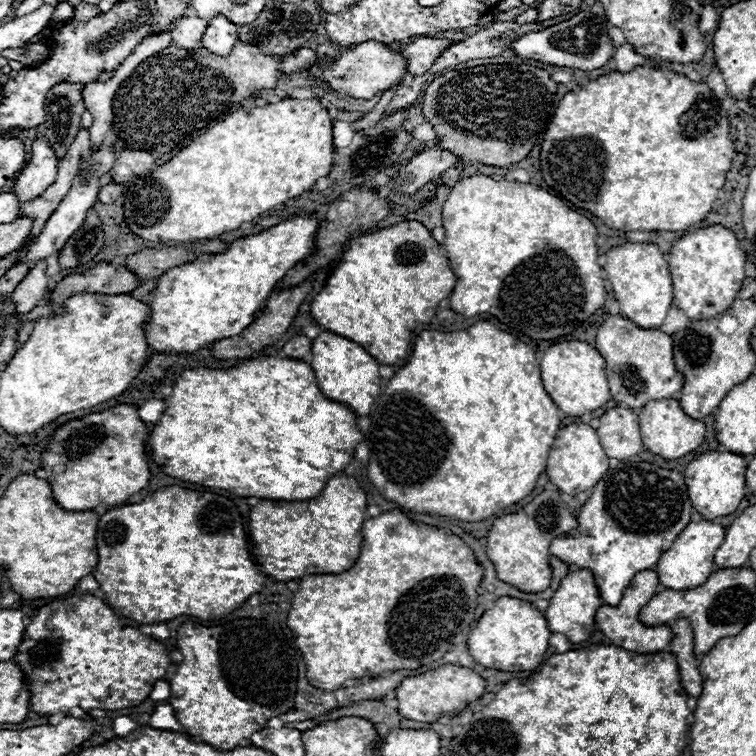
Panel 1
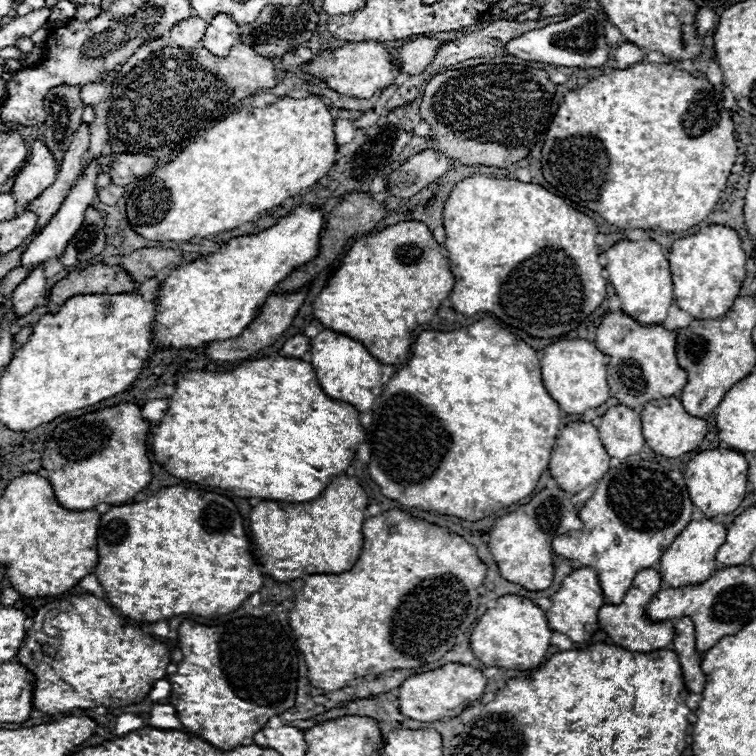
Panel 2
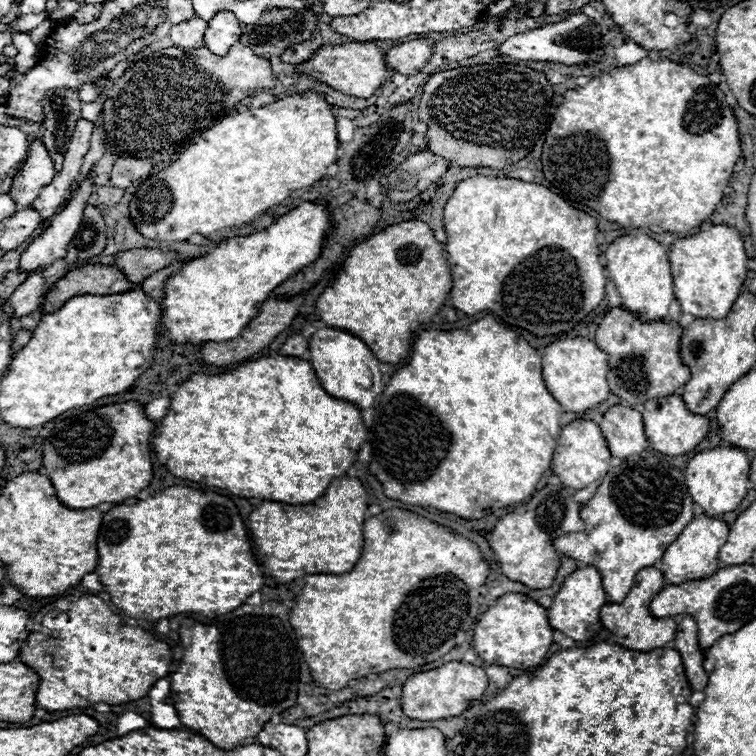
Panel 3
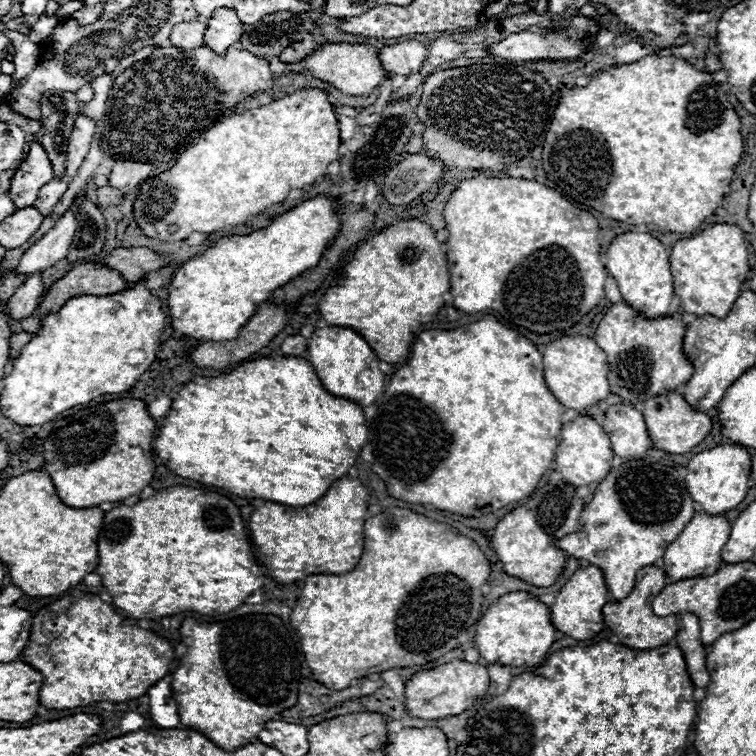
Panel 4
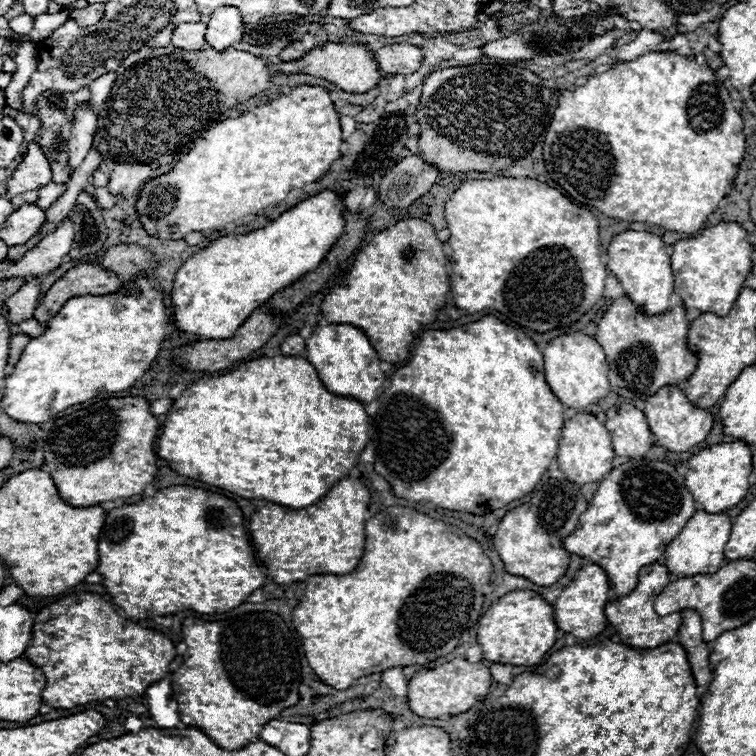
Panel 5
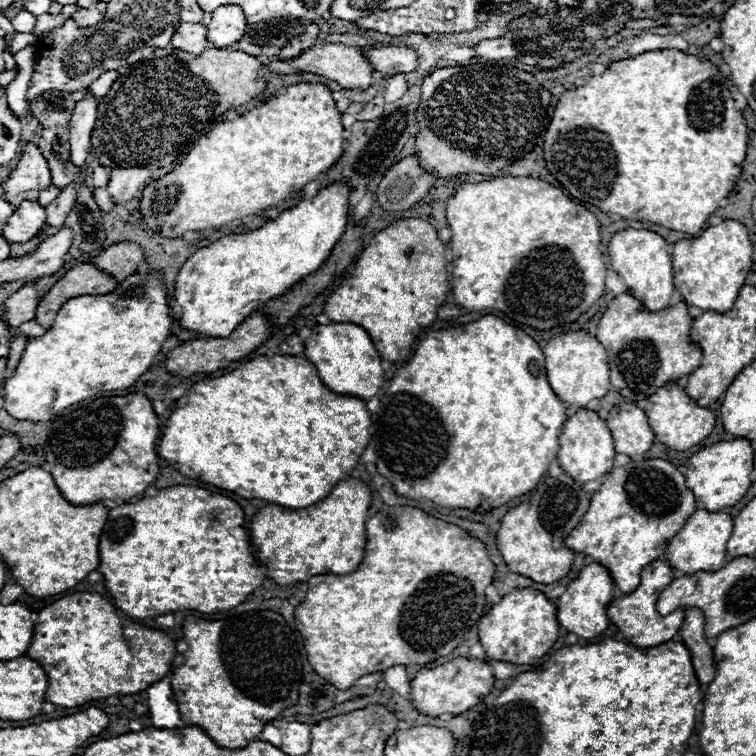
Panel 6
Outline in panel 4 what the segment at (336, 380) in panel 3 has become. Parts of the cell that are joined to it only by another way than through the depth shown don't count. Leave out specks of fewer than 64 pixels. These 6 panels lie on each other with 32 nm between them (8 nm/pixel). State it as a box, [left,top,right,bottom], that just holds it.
[308,326,384,408]

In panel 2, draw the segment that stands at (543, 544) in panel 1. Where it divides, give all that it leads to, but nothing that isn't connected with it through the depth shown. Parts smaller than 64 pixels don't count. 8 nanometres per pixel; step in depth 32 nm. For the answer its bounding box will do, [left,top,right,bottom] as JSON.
[488,486,582,590]

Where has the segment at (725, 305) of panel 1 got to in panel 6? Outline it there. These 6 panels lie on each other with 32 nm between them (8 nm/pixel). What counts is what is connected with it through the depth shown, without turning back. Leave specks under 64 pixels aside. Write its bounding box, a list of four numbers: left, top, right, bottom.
[672,220,754,312]

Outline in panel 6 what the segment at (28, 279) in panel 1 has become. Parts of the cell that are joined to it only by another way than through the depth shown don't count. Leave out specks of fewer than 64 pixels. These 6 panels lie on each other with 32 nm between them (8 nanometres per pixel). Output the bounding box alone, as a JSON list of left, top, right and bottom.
[4,282,38,326]

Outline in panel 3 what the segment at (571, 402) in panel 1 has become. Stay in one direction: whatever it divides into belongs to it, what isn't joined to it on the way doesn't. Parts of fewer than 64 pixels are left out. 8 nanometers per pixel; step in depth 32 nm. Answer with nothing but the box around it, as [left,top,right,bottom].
[542,338,610,412]

